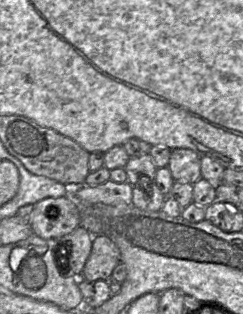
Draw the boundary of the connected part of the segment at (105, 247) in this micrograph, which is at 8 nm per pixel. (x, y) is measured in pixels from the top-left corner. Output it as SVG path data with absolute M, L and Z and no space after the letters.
M106 234L93 235L91 253L80 279L88 282L108 280L120 262L119 248L110 237Z

